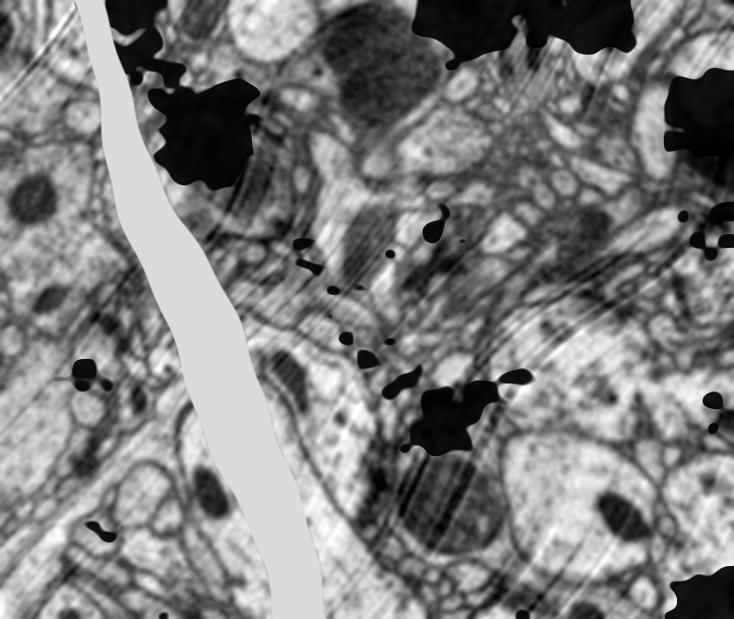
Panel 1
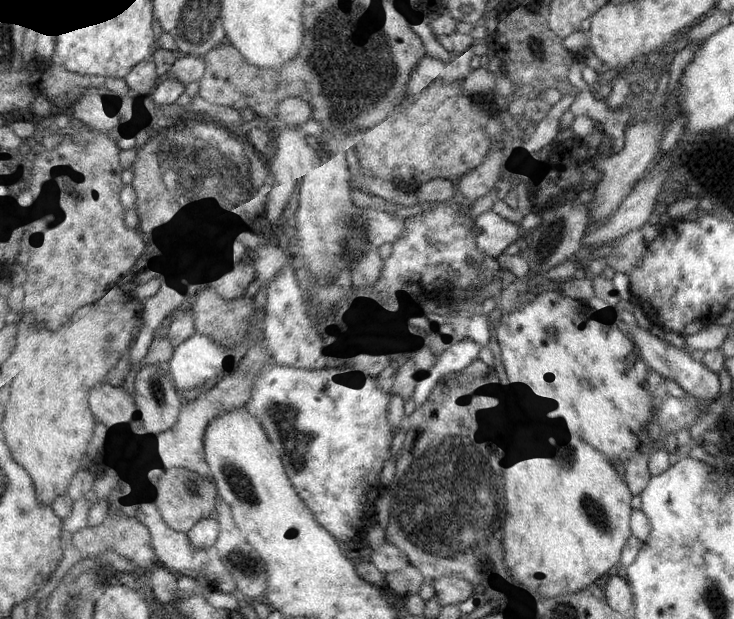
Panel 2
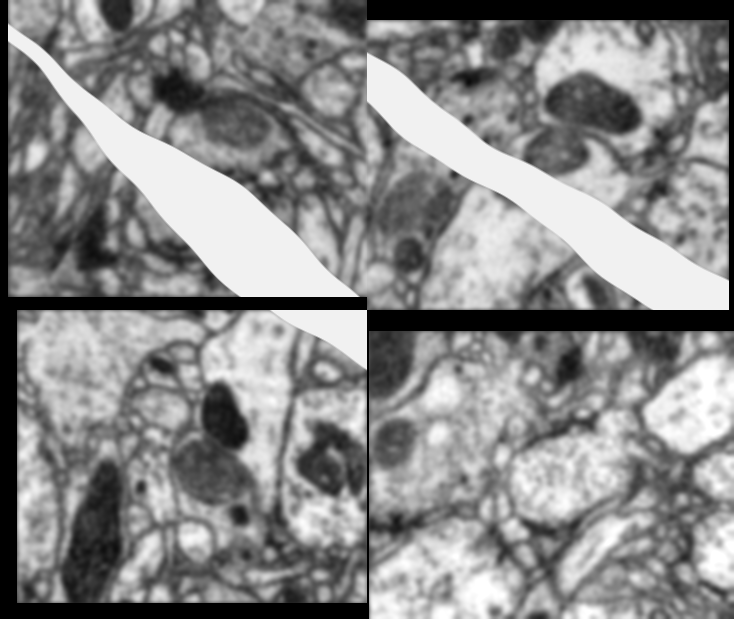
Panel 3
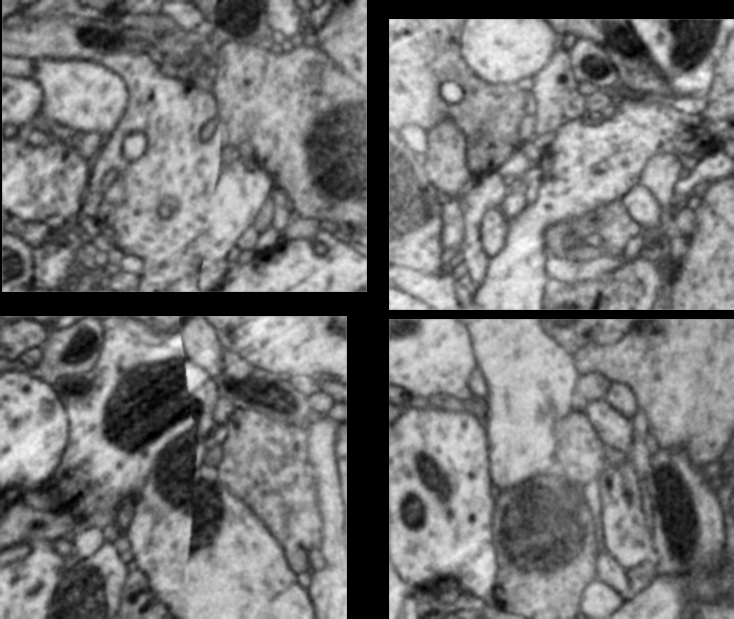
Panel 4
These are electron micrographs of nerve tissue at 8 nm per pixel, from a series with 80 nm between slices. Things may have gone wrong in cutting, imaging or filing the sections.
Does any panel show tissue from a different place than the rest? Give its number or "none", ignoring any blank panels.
none

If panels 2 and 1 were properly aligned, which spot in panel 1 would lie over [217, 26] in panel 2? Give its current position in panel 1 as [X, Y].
[217, 20]

